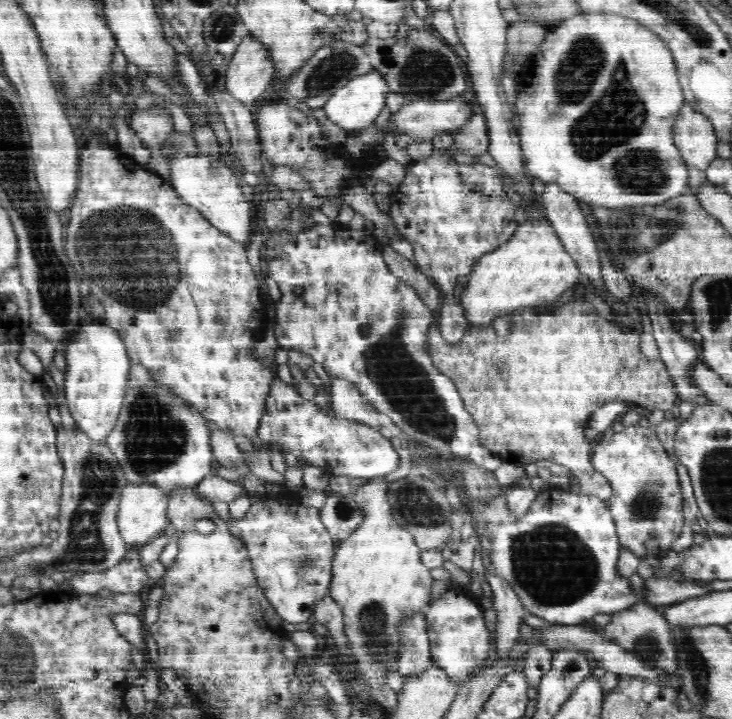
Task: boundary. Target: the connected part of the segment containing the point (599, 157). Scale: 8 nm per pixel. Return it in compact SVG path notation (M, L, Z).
M578 14L558 28L548 32L542 48L537 48L531 56L531 68L517 82L516 115L517 129L521 142L523 159L529 177L538 178L546 184L554 182L563 192L574 195L580 202L596 204L602 208L627 208L640 204L662 204L676 196L690 192L688 187L688 165L673 141L673 124L677 122L685 96L679 84L675 61L667 45L658 40L648 28L642 28L636 20L616 16L616 14Z

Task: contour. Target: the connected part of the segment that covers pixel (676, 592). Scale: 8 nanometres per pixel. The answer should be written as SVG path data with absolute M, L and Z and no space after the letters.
M653 576L645 581L644 586L647 586L647 590L649 590L646 604L650 607L679 603L690 598L699 598L712 592L708 585L680 583L664 576Z

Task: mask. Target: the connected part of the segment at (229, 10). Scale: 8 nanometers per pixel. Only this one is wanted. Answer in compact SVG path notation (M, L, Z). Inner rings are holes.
M226 4L204 20L203 37L208 49L226 59L235 54L246 36L251 36L250 31L232 5Z

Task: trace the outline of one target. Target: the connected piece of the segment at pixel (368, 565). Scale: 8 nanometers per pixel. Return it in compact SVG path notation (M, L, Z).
M331 476L329 478L329 485L327 486L327 490L331 490L334 494L340 494L351 502L359 504L358 508L361 508L361 511L363 512L364 522L362 522L362 524L360 524L360 526L358 526L346 540L337 543L333 558L333 576L330 581L328 596L342 608L345 634L349 640L348 647L351 651L351 661L357 665L360 673L363 674L361 676L364 683L371 688L372 692L373 687L386 686L386 682L388 682L388 674L393 674L398 671L398 647L399 640L401 639L398 627L402 626L404 620L412 618L418 613L422 606L430 603L430 596L432 596L433 584L435 581L430 575L430 570L421 562L422 551L415 544L415 539L410 535L410 532L407 532L404 528L400 528L399 524L396 524L395 520L392 520L390 516L390 506L387 504L386 500L387 484L386 480L382 479L382 477L363 480L360 478L352 478L350 476Z

